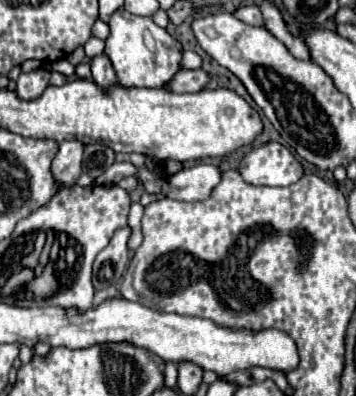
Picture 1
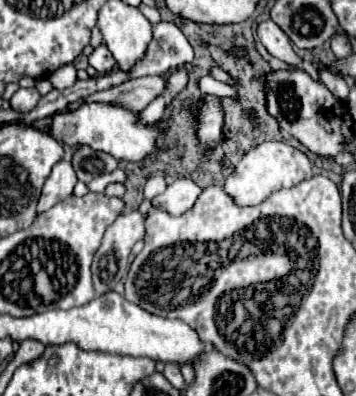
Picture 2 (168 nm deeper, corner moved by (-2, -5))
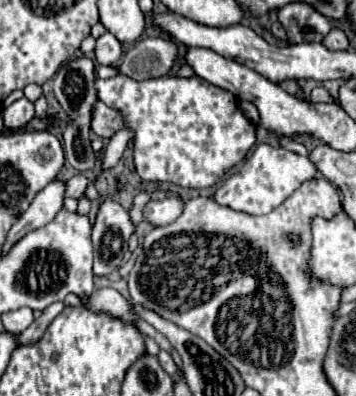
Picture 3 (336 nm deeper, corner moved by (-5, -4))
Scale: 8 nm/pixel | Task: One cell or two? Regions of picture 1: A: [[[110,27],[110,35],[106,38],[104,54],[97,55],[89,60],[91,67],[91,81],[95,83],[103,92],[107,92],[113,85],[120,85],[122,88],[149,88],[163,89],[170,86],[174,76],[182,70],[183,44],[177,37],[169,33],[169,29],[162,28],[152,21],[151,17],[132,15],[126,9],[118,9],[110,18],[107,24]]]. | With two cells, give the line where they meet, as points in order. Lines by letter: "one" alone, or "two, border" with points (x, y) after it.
A: two, border (104, 53), (113, 68), (117, 83)

